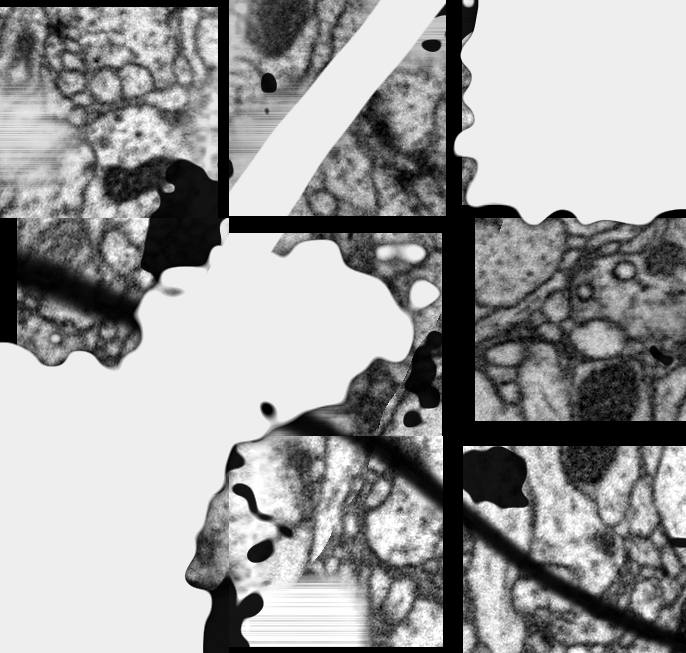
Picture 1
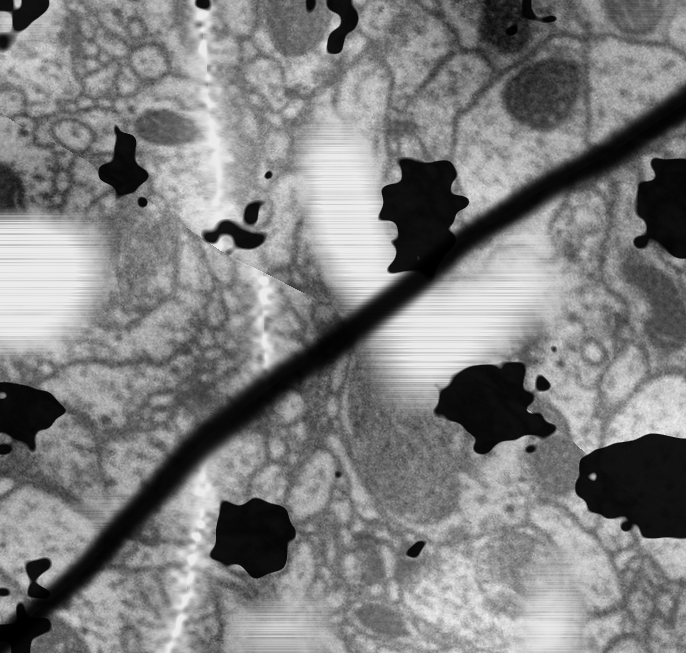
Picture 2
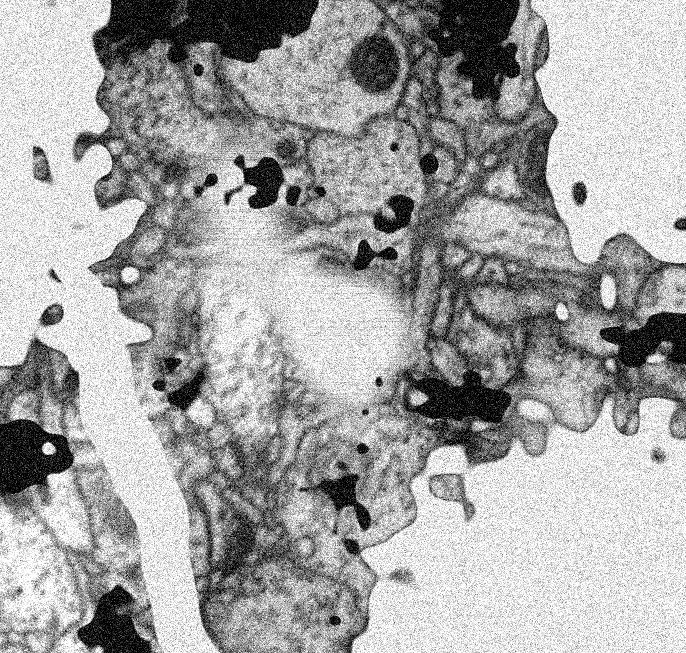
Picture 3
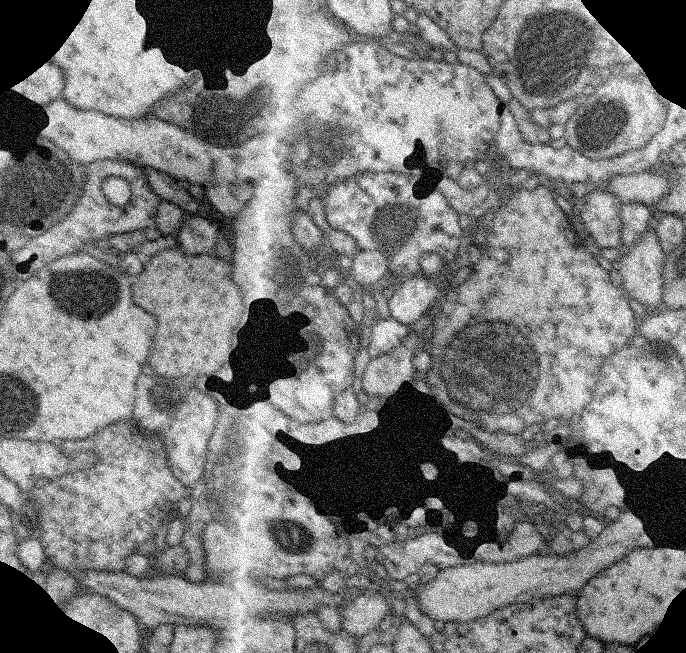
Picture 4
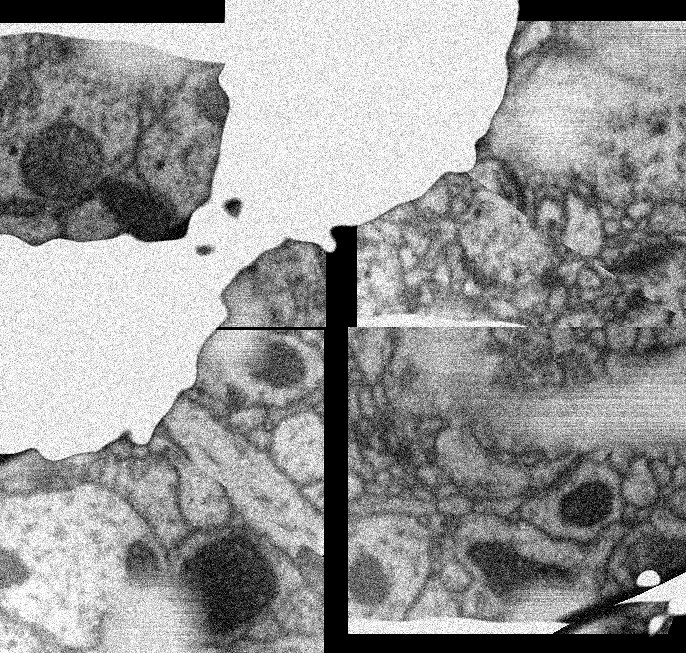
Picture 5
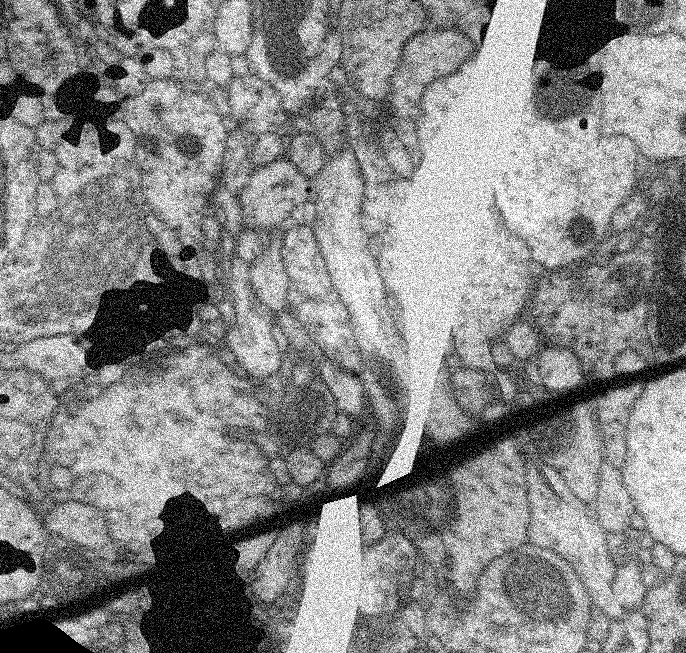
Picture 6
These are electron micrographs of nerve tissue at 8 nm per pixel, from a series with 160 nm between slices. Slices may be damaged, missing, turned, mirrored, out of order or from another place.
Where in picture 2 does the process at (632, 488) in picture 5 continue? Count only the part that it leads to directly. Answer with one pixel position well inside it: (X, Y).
(149, 62)

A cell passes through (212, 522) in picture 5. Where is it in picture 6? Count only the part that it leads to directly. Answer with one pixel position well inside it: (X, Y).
(375, 20)

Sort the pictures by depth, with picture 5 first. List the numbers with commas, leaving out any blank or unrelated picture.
5, 2, 6, 1, 3, 4

